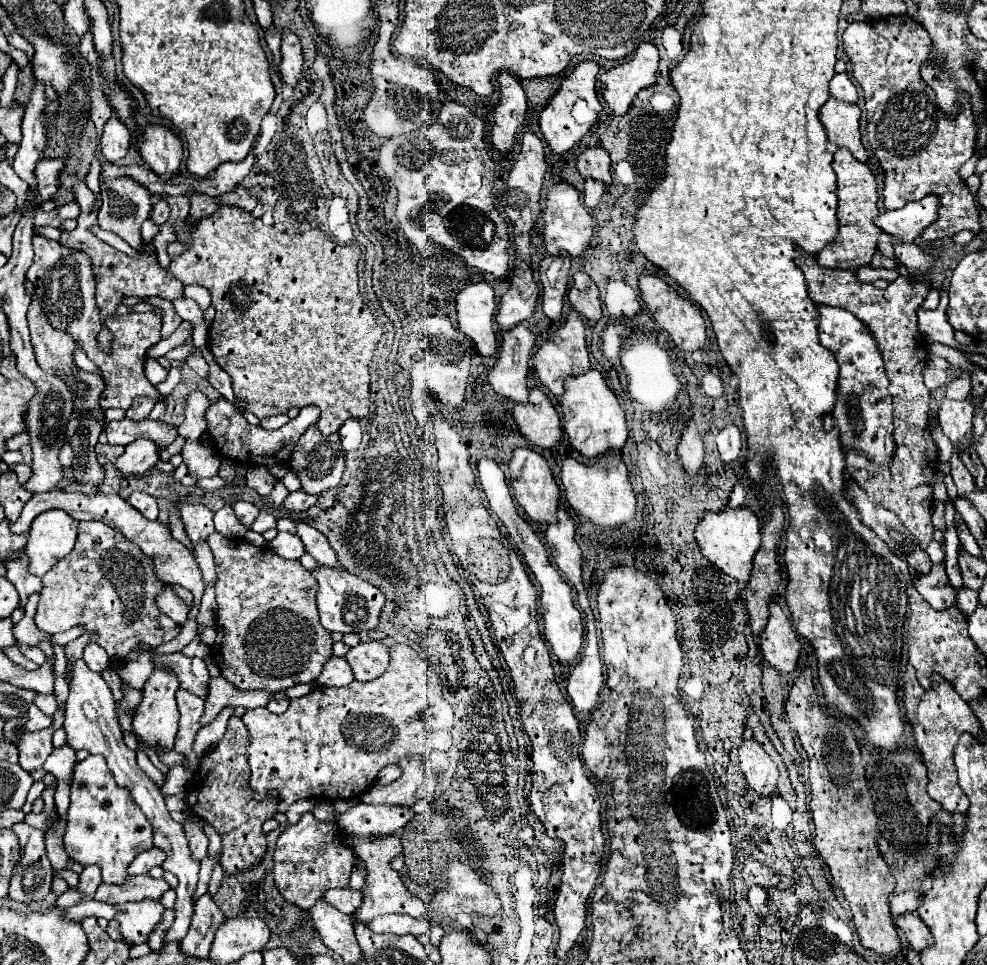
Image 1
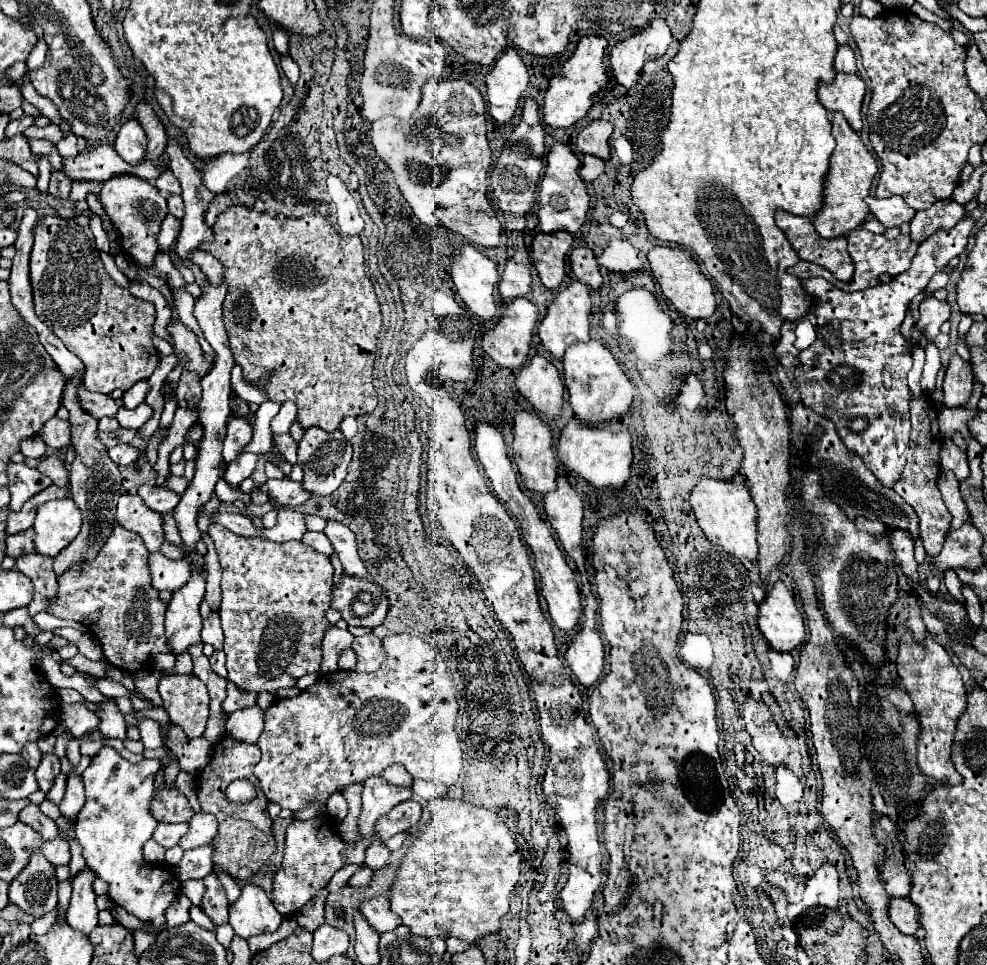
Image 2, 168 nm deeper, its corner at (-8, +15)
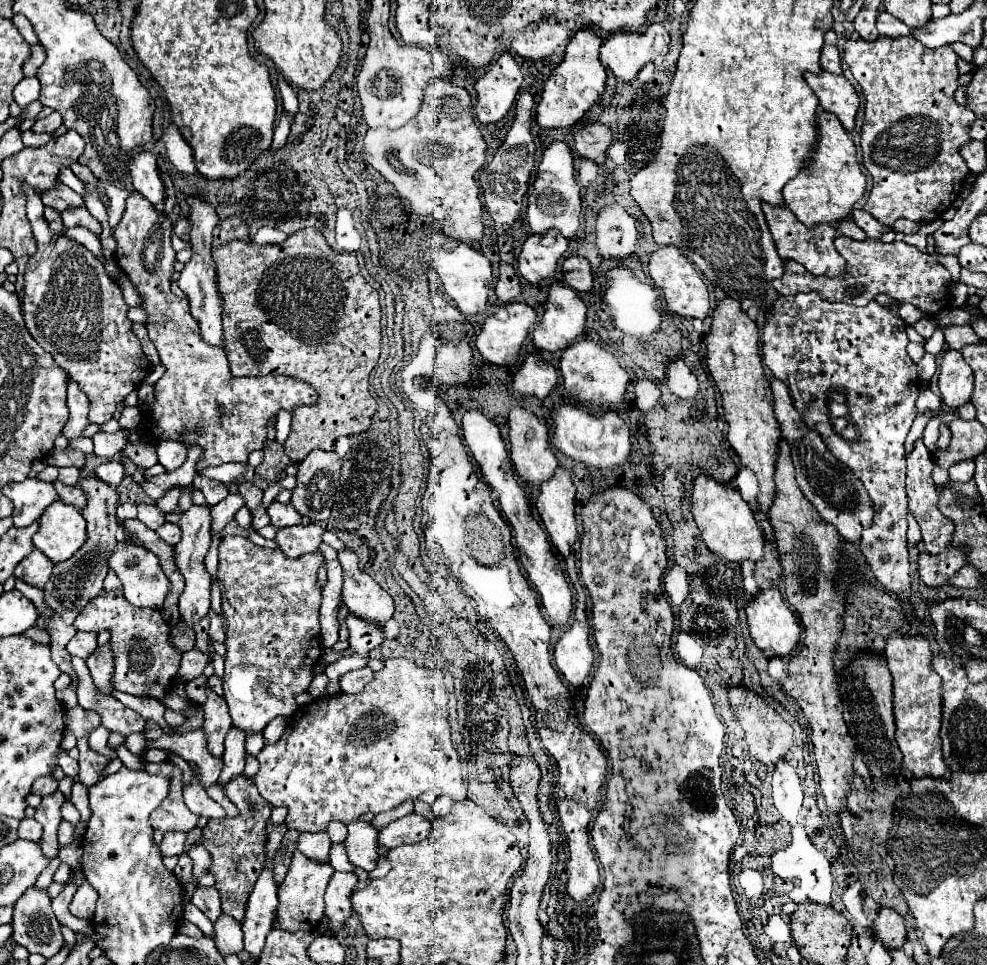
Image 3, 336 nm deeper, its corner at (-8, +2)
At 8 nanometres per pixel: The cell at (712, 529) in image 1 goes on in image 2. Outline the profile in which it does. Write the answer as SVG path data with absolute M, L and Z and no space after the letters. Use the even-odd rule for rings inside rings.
M703 477L693 489L689 503L695 511L697 523L711 543L721 545L727 553L739 559L757 559L757 507L747 485L735 485L731 481L715 481Z

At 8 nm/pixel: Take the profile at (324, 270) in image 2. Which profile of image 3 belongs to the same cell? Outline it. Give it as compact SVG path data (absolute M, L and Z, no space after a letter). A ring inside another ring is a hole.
M303 228L299 232L295 232L293 236L289 236L283 244L279 246L255 246L253 242L231 242L229 246L221 246L217 250L213 250L213 260L215 260L215 268L217 268L217 288L223 300L223 350L227 354L229 360L229 370L233 376L267 376L267 374L285 374L285 376L295 376L301 378L303 382L311 382L311 386L317 388L317 392L321 392L321 402L313 408L301 408L293 412L293 422L291 422L291 434L289 440L285 442L285 452L293 462L301 462L311 450L321 448L321 450L333 450L333 444L337 438L341 436L353 436L353 434L361 434L369 428L371 418L377 410L375 398L369 392L369 374L373 370L373 366L379 360L381 354L381 308L379 308L379 294L377 290L361 276L359 266L357 266L357 258L355 254L339 254L335 250L329 248L325 236L315 230L315 228Z

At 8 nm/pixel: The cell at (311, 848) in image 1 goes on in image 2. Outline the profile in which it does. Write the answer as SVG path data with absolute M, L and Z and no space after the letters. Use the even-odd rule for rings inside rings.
M313 817L307 821L293 821L285 833L285 855L281 869L273 877L273 903L279 913L297 913L315 893L329 883L335 871L345 867L343 851L347 843L335 835L335 821L331 817Z

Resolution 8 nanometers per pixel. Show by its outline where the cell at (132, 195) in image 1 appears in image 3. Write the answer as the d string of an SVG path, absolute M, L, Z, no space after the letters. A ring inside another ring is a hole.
M133 192L127 198L125 214L119 222L119 226L113 230L117 240L115 258L117 264L127 272L131 284L135 286L141 308L147 312L145 328L149 332L151 342L155 344L161 364L165 366L165 374L155 382L153 392L153 404L149 406L149 412L145 412L145 420L151 424L145 428L145 434L149 440L175 440L183 442L185 446L199 446L203 448L201 458L197 460L197 472L201 472L207 466L219 466L225 462L239 462L247 464L247 458L253 450L261 450L267 440L267 426L277 420L279 410L293 412L299 406L313 406L319 400L317 390L297 378L291 376L261 376L261 378L233 378L229 372L227 356L219 346L211 346L207 342L201 342L201 332L197 320L189 312L189 302L183 298L177 298L171 292L171 274L175 264L175 250L171 248L171 232L173 226L169 218L153 208L153 204L139 192Z

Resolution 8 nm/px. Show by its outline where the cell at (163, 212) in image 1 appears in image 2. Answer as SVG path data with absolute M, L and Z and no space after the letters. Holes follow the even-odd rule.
M171 195L171 197L167 199L167 207L169 207L169 213L175 215L177 219L183 217L183 199L181 199L179 195Z

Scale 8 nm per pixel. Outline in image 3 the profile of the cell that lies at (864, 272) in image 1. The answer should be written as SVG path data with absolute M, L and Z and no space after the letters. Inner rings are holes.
M843 234L835 238L837 252L847 260L845 272L837 278L813 276L805 266L785 260L785 272L773 282L773 288L781 296L795 296L799 292L817 292L827 302L845 302L853 306L867 306L877 294L887 294L895 302L913 304L927 316L937 316L943 308L951 306L951 274L945 266L937 264L929 254L909 246L905 242L885 244L879 238L853 240Z

